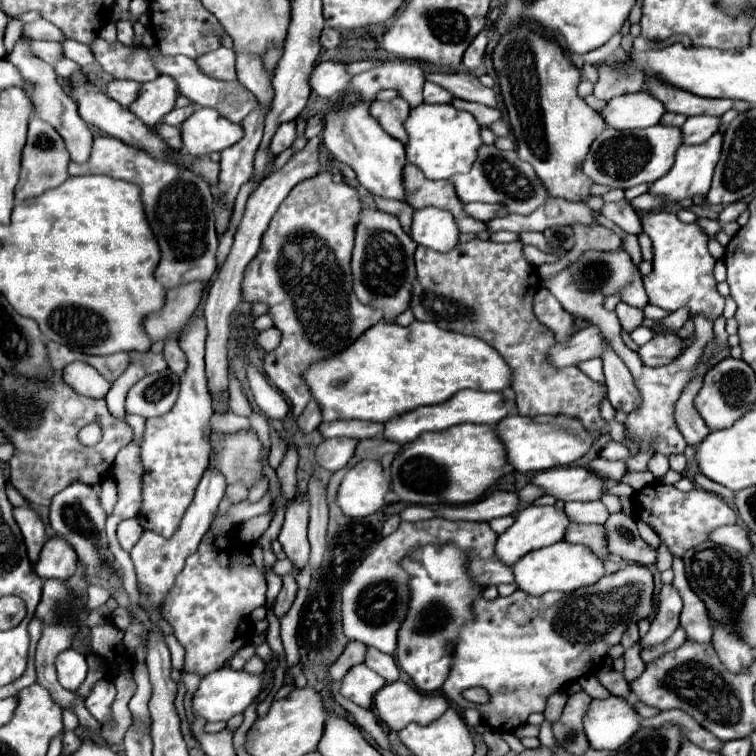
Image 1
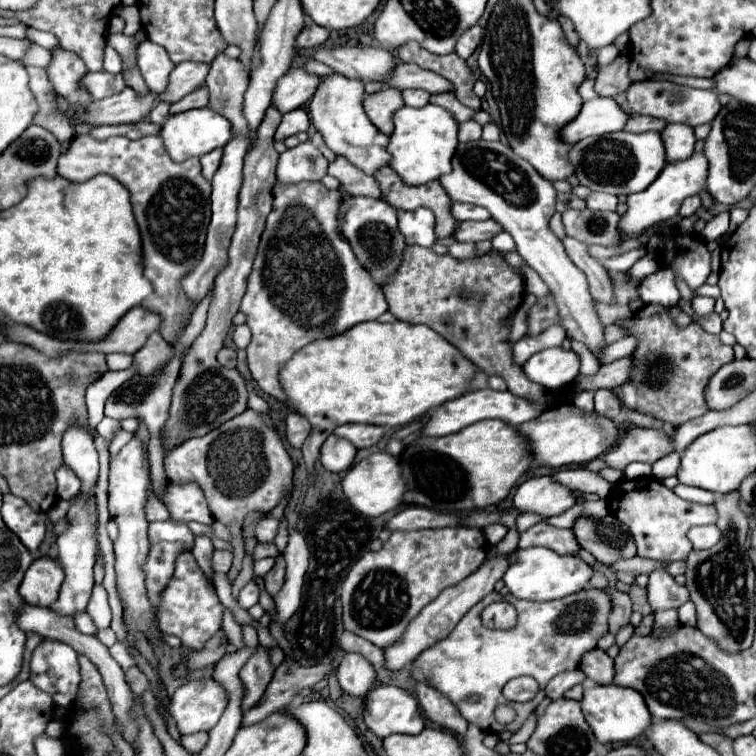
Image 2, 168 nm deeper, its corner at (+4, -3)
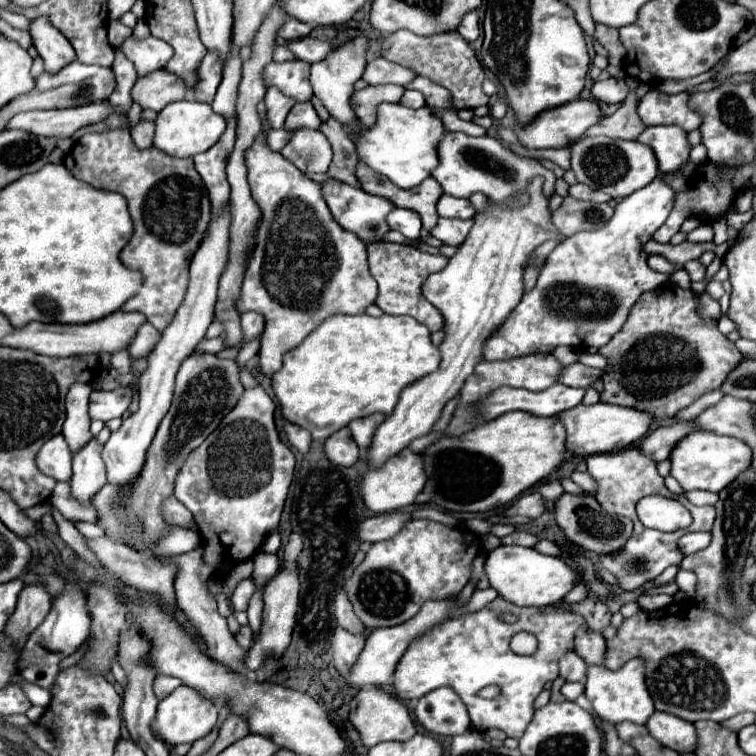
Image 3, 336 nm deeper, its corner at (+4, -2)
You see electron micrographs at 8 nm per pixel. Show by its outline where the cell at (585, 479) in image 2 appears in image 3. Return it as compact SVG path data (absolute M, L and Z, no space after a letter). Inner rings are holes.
M558 480L548 482L548 484L542 484L538 490L540 490L540 494L542 494L542 498L544 498L546 502L554 502L554 500L558 500L558 498L562 496L562 492L564 492Z

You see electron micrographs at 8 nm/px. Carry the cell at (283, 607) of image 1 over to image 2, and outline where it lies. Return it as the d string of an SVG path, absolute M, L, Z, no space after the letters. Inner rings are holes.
M280 555L280 557L276 557L276 565L264 575L264 583L266 583L264 587L272 597L276 597L284 585L284 567L286 567L286 563L284 563L284 557Z

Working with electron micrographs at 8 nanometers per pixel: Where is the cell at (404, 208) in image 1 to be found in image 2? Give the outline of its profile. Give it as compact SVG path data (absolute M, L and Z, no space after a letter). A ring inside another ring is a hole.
M336 157L336 161L330 163L328 175L336 177L340 181L342 191L348 191L350 195L380 199L380 187L376 187L376 179L362 173L342 157Z

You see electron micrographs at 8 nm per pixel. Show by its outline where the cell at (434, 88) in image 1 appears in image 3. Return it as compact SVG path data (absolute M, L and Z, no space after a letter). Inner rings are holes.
M406 90L404 96L400 98L400 104L408 106L408 108L420 108L420 106L424 106L424 96L416 90Z

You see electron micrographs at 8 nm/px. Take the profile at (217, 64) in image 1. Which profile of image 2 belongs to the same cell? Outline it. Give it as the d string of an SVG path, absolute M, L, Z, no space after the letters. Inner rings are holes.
M184 61L176 65L176 69L170 75L170 85L168 89L160 95L160 101L170 101L176 103L184 95L196 91L206 83L210 65L208 63L196 63L196 61Z

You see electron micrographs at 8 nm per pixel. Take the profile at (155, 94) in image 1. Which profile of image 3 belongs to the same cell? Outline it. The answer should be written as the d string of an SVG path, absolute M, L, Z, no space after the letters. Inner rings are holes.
M94 102L80 108L68 110L32 110L20 112L8 122L10 128L28 130L48 138L70 138L78 128L104 120L114 108L108 102Z

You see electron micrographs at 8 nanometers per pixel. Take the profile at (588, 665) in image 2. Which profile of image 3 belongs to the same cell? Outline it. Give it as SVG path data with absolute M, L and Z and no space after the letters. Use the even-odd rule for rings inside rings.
M586 628L586 630L580 630L580 634L576 636L574 650L584 658L584 662L588 666L602 664L604 654L606 654L606 640L600 632L594 632L594 630Z

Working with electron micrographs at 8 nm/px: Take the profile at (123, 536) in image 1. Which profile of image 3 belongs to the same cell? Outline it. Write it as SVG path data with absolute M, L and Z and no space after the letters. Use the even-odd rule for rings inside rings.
M56 483L52 493L51 505L55 507L64 518L70 521L84 520L95 524L98 522L98 517L94 508L81 505L71 495L69 483Z

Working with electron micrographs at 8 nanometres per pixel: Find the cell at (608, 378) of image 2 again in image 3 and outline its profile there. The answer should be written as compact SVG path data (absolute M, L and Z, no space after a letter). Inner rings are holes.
M570 364L560 372L560 384L566 386L574 386L574 388L588 388L590 382L594 382L596 378L602 378L604 370L596 370L596 368L588 368L582 364Z

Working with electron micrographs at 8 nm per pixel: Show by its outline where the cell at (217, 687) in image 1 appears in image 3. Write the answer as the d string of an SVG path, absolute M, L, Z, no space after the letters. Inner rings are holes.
M178 686L170 696L166 696L158 704L156 718L152 722L152 730L156 736L162 738L164 744L176 746L176 744L192 744L200 738L204 738L218 720L218 706L212 700L206 700L198 690L188 686Z

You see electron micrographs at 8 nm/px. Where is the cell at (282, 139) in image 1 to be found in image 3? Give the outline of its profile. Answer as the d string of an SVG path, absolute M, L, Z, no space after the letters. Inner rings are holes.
M296 102L286 118L286 128L288 130L296 130L296 128L302 128L302 126L308 126L308 128L318 128L322 124L320 116L316 114L312 102Z

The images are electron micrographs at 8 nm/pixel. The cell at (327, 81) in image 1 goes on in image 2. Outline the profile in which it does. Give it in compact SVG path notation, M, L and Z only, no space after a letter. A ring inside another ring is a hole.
M290 69L278 81L272 103L278 107L280 113L288 113L292 109L306 105L312 99L312 95L316 93L318 85L320 85L318 75L308 73L304 69Z

